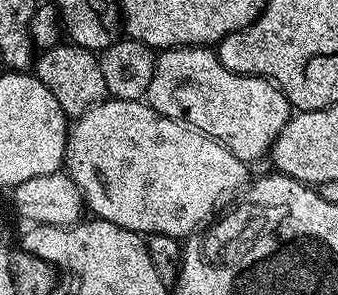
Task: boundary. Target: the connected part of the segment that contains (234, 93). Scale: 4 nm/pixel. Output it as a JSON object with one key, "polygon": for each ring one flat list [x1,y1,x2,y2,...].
{"polygon":[[175,46,161,51,154,59,152,84,148,84,144,101,157,114,185,122,194,130,215,138,220,144,224,144,224,148,228,148,228,152,232,152,232,156,247,164,253,164,257,158,265,159,269,155,272,144,280,136,280,130,292,113,290,101,269,78,252,78,249,74,232,72,224,68,224,64,220,64,213,49,204,46]]}

